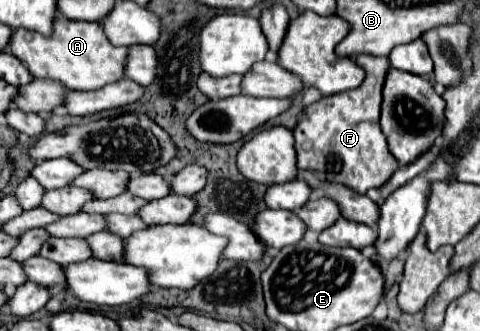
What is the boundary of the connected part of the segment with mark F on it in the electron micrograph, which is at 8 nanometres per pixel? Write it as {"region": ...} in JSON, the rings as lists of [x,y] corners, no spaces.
{"region":[[[362,54],[356,58],[356,64],[366,72],[364,82],[354,90],[324,96],[306,106],[304,118],[294,128],[294,138],[298,168],[318,170],[328,182],[338,182],[356,190],[358,194],[366,194],[370,188],[380,188],[392,176],[398,162],[392,158],[386,136],[378,124],[388,58],[372,58]]]}

